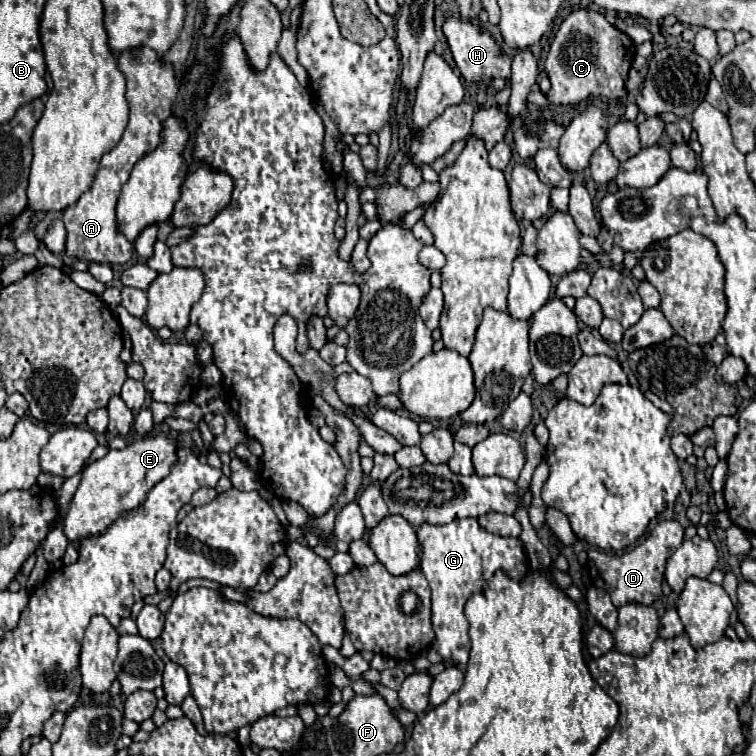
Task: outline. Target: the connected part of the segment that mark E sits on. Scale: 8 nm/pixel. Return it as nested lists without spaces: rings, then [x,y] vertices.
[[[166,433],[146,435],[136,439],[126,449],[110,449],[102,459],[96,459],[94,463],[86,465],[82,469],[82,483],[78,485],[68,513],[62,519],[62,529],[68,541],[82,541],[86,537],[102,535],[124,511],[136,509],[140,503],[144,503],[148,491],[164,479],[172,465],[176,463],[176,449],[178,445],[172,443],[172,437]]]

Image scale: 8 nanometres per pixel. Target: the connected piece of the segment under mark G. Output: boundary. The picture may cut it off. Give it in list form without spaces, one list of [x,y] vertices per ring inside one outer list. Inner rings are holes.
[[[460,519],[448,525],[428,525],[418,529],[422,545],[420,569],[430,583],[432,591],[432,629],[436,633],[432,647],[442,659],[464,667],[468,661],[470,639],[468,621],[464,617],[464,603],[476,591],[482,591],[494,571],[504,569],[510,577],[522,579],[528,571],[528,557],[520,537],[500,537],[484,531],[476,519]]]

